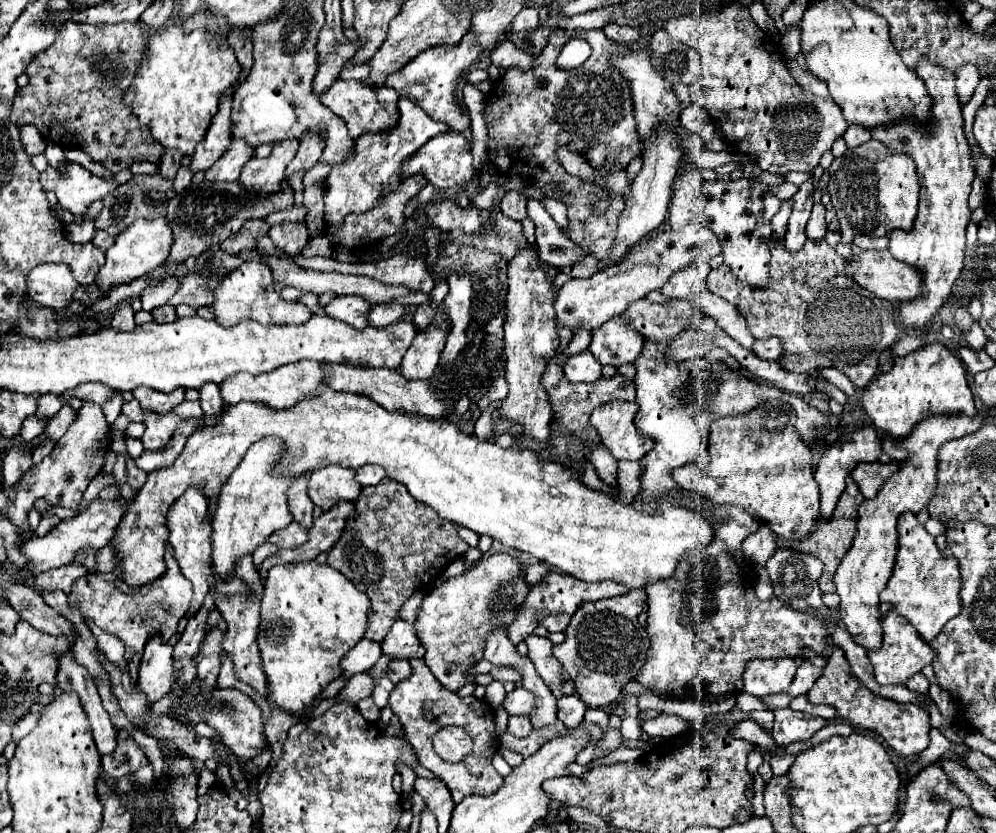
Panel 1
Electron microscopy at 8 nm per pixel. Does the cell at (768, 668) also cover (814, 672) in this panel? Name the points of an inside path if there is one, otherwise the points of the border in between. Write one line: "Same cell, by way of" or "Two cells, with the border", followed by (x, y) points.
Two cells, with the border (784, 693), (787, 693), (788, 689), (791, 687), (796, 671), (798, 670), (800, 661)

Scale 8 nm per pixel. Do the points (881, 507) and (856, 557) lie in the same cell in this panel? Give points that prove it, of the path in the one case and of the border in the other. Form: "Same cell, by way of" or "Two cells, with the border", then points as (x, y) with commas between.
Same cell, by way of (861, 554)

